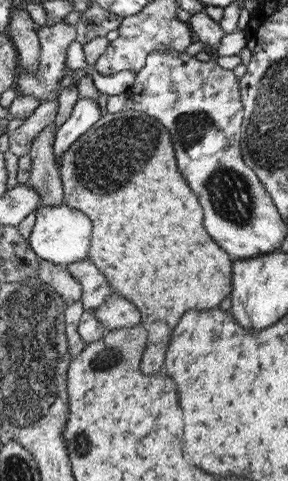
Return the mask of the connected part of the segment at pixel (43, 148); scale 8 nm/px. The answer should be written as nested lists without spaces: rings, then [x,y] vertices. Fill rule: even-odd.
[[[51,123],[38,131],[38,137],[30,145],[30,171],[25,183],[38,193],[38,207],[60,205],[63,198],[58,166],[54,159],[54,136],[56,129]]]

